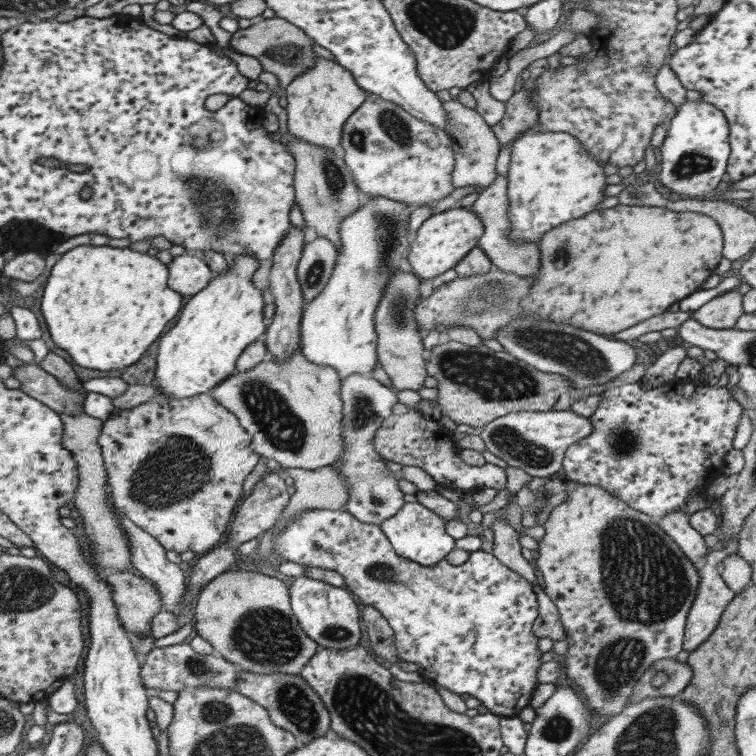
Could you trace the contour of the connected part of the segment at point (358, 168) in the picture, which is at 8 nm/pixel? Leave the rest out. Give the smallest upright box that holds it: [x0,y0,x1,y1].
[340,93,454,210]

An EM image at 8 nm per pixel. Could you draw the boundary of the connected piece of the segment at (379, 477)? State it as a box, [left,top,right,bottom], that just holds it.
[331,374,405,525]

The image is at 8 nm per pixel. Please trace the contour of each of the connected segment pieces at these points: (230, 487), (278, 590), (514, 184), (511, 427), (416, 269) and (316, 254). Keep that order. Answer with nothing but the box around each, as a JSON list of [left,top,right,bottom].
[[97,392,258,554],[193,568,319,675],[505,127,607,243],[476,410,591,478],[407,208,483,280],[295,236,335,304]]

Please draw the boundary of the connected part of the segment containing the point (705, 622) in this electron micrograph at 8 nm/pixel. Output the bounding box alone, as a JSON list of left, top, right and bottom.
[682,536,738,652]

